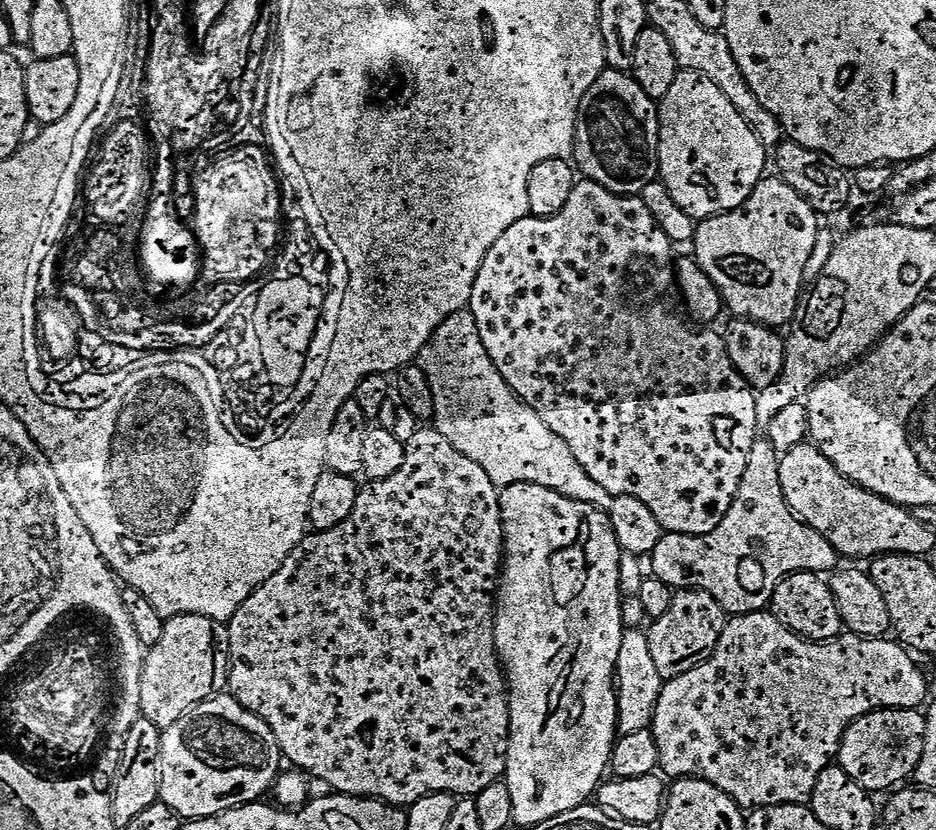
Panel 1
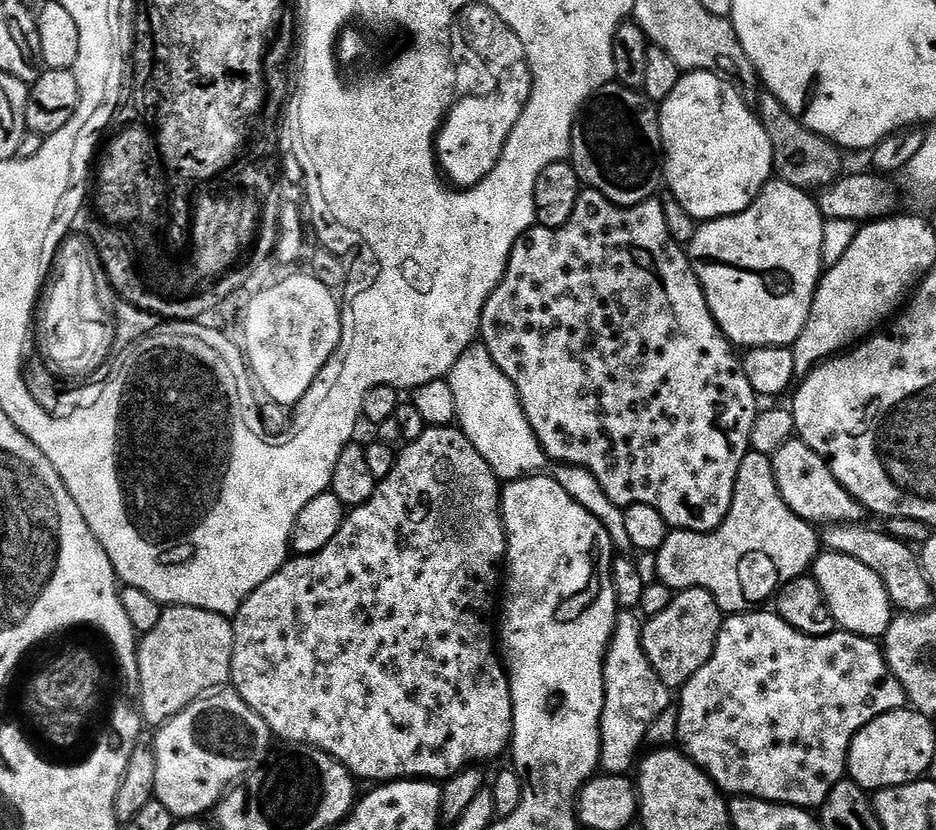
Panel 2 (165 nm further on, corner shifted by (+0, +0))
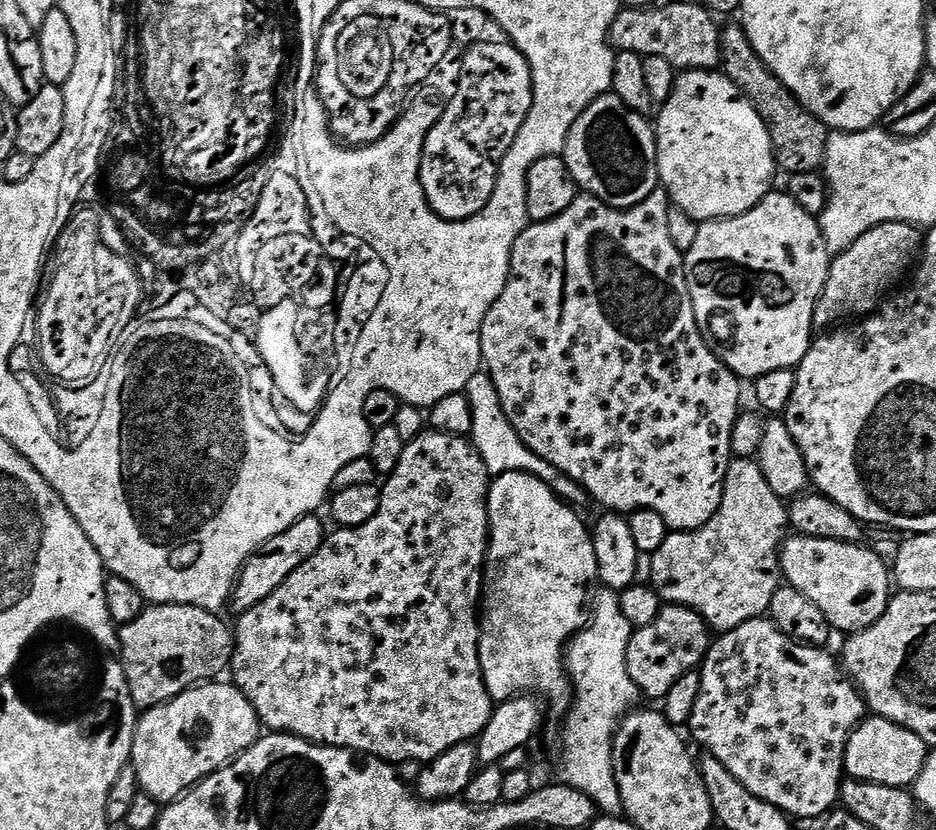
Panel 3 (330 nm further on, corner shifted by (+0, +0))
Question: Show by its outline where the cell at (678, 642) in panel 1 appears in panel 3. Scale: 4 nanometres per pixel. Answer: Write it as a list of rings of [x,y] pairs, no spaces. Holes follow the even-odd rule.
[[[669,604],[661,607],[650,626],[633,631],[626,650],[626,670],[630,670],[630,678],[634,678],[634,686],[638,686],[641,694],[660,702],[682,674],[690,674],[703,665],[712,642],[708,624],[694,609]]]

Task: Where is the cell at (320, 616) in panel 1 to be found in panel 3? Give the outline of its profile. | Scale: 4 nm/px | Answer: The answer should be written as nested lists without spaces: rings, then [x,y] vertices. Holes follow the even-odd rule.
[[[426,430],[418,438],[414,438],[405,443],[402,462],[398,462],[398,466],[386,477],[383,483],[380,488],[378,514],[374,514],[374,518],[370,518],[370,522],[366,522],[357,528],[337,527],[335,529],[336,533],[333,536],[331,533],[325,539],[324,545],[318,550],[318,554],[314,554],[314,558],[302,562],[302,566],[298,566],[298,570],[294,570],[294,574],[290,574],[290,578],[286,578],[286,582],[282,582],[282,586],[278,586],[278,590],[274,590],[274,594],[270,594],[270,598],[258,602],[258,606],[254,606],[250,610],[239,613],[237,620],[240,621],[234,624],[236,649],[232,652],[230,680],[231,683],[239,688],[243,696],[252,703],[261,725],[273,733],[301,736],[303,740],[309,740],[311,744],[327,744],[329,748],[348,748],[351,752],[364,752],[367,756],[377,756],[397,766],[403,766],[408,760],[418,760],[421,762],[433,760],[442,754],[446,754],[446,750],[450,750],[450,746],[458,746],[459,744],[467,744],[475,741],[479,737],[480,731],[486,726],[486,722],[490,722],[490,718],[492,717],[494,701],[491,694],[486,690],[486,682],[482,678],[482,662],[480,661],[482,593],[484,591],[484,570],[488,562],[488,538],[490,535],[488,530],[488,489],[490,487],[490,473],[488,467],[482,462],[478,450],[472,445],[471,439],[462,436],[447,436],[441,432]]]

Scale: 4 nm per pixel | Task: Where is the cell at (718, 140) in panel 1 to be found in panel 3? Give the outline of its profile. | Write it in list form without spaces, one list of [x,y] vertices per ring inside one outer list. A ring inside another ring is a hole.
[[[716,70],[711,72],[681,71],[676,77],[676,85],[670,94],[670,98],[659,111],[660,117],[654,120],[654,127],[656,130],[656,153],[658,154],[660,183],[663,191],[668,193],[669,201],[675,207],[681,208],[686,214],[690,214],[690,218],[703,222],[706,220],[726,220],[730,216],[741,216],[749,212],[754,206],[758,206],[758,202],[762,202],[762,198],[773,191],[774,184],[772,184],[772,179],[778,176],[778,169],[776,166],[776,156],[772,153],[770,134],[766,130],[766,126],[762,122],[758,110],[754,110],[752,103],[744,97],[742,90],[738,90],[738,86],[734,86],[734,82],[730,82],[728,76]]]

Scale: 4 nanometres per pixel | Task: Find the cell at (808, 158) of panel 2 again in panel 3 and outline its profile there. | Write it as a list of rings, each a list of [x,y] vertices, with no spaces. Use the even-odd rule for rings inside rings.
[[[739,23],[727,24],[723,25],[720,34],[720,63],[723,75],[728,76],[730,82],[734,82],[734,86],[738,86],[738,90],[742,90],[744,97],[752,103],[754,110],[758,110],[758,114],[770,134],[772,153],[776,156],[777,169],[788,176],[820,172],[824,166],[824,155],[826,154],[830,129],[814,114],[810,114],[810,110],[806,110],[806,106],[802,106],[802,102],[798,102],[796,95],[790,90],[786,90],[784,83],[769,70],[766,62],[762,62],[762,58],[758,58],[744,27]]]

